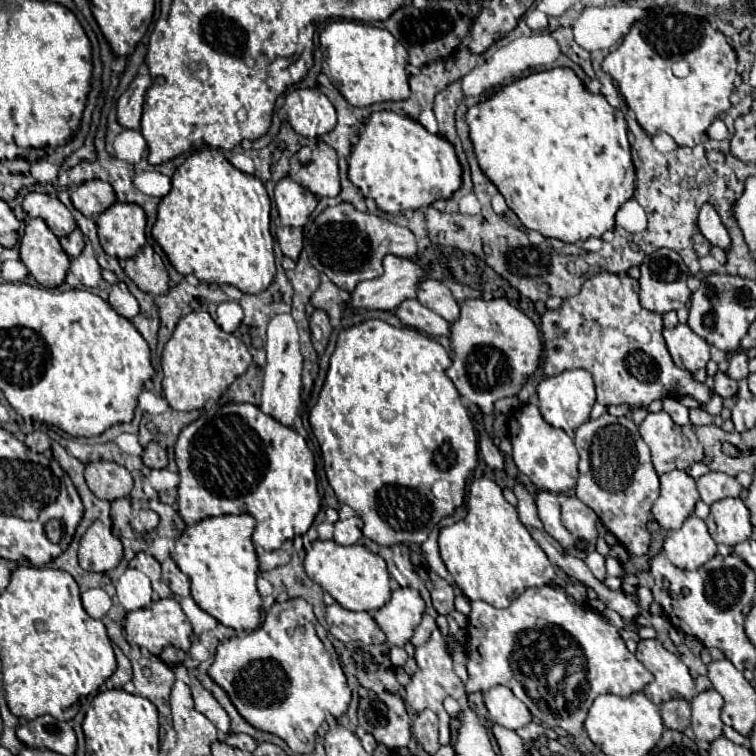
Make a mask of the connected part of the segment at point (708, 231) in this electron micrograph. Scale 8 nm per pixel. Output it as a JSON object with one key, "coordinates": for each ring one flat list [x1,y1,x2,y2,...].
{"coordinates":[[705,203,699,211,699,219,697,219,697,227,699,231,719,249,729,251,731,249,731,237,725,229,725,225,721,223,719,213,715,211,715,207,711,203]]}

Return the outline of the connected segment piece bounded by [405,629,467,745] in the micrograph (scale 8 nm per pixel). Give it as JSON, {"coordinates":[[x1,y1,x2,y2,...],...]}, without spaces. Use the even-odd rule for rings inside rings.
{"coordinates":[[435,629,429,637,429,641,421,647,415,649,415,661,419,665,419,671,411,677,411,683,405,687,407,691,407,703,413,707,413,711,425,711,425,709,431,709,435,711,439,718,439,743,440,745,447,745,450,742,450,716,443,709,443,699,445,697,453,697,457,699,459,703,465,703,467,699,467,693,465,693,465,685,463,681,453,673,453,661,445,649,445,639,441,635,439,629]]}

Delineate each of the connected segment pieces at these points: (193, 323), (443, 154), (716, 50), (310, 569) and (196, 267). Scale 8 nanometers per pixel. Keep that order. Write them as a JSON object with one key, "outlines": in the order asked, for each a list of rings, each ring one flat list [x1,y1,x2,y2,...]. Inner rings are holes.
{"outlines":[[[193,311,179,319,163,349,163,397,175,411,201,409,207,401,217,401,235,377,247,371,249,363,251,353,241,339,221,331,207,311]],[[377,111,369,117,365,129,359,135,357,145,349,157,349,179,365,198,375,199,377,207,385,213,405,213,431,205,437,199,449,199,461,187,461,165,453,145,441,135,429,133,421,123,407,115,393,111]],[[651,9,643,19,639,19,629,33,623,37,623,43,611,51,603,61,603,71,607,71,615,81,619,93,625,97,629,109,633,109,639,125,649,135,667,133,673,137,677,145,695,147,701,143,701,135,707,131,707,127,725,113,731,103,729,95,735,89,735,77,737,77,737,55,733,47,727,43,727,37,713,29,705,19,697,19,689,13,673,11,673,9],[687,61,689,75,687,77,675,77,673,75,673,63]],[[313,541,311,549,305,555,305,571,307,575,321,585,341,607,349,611,377,611,381,609,389,597,389,571,383,557,371,553,363,545,337,545,335,541]],[[201,149,189,155,171,177,171,191,159,203,151,235,161,245,177,273,193,273,201,283,233,285,243,293,261,293,275,277,274,237,270,231,271,204,265,185,255,175,235,169,217,149]]]}

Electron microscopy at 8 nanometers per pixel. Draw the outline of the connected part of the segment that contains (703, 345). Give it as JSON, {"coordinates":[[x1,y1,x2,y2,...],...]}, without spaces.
{"coordinates":[[679,323,677,327,663,329,663,337,665,337,667,349,673,357,673,363,677,367,693,373,693,371,697,371,709,363,711,345,703,337,695,335,689,329,689,325]]}

